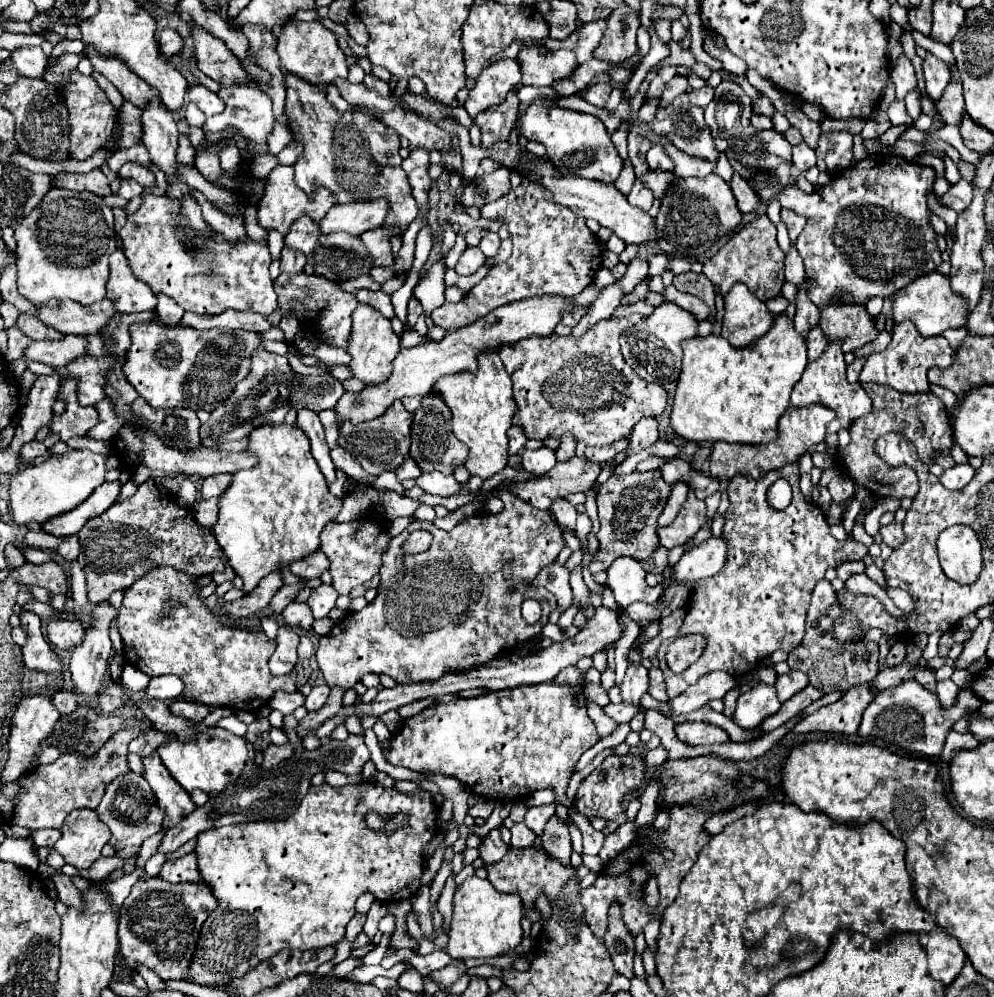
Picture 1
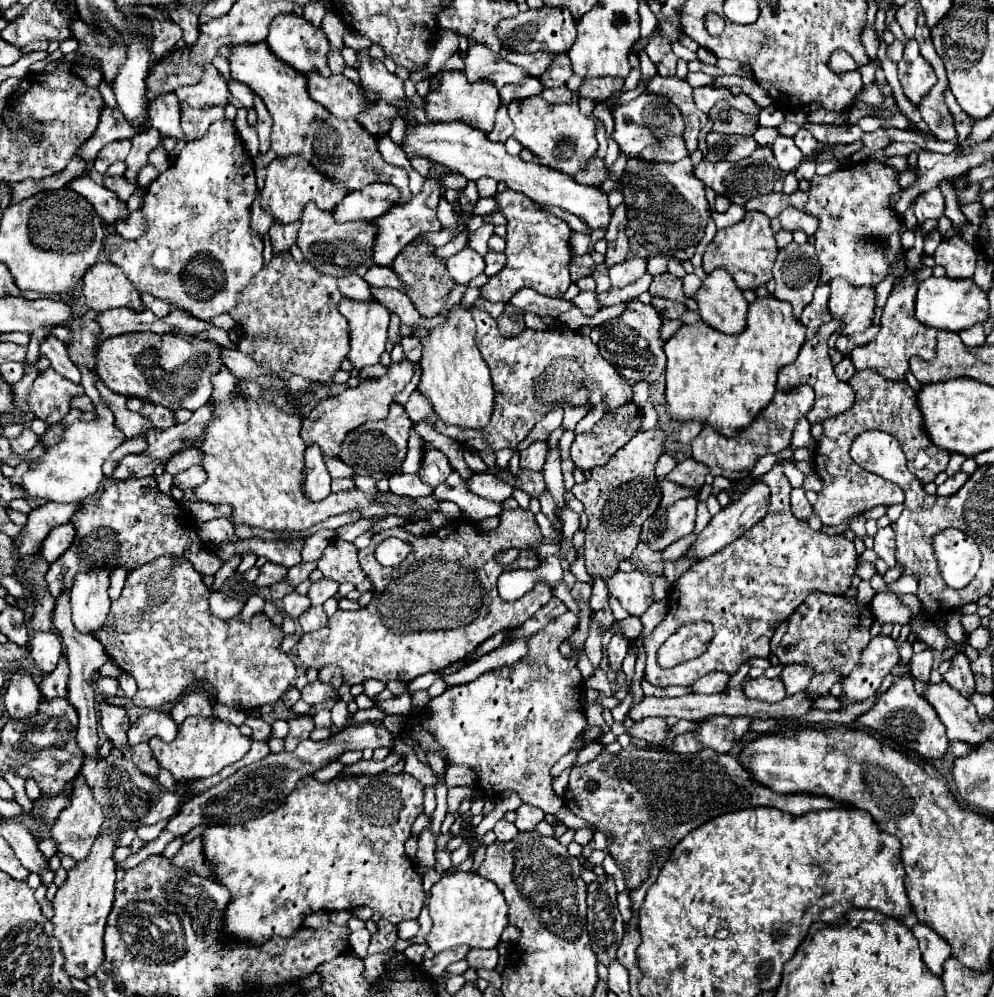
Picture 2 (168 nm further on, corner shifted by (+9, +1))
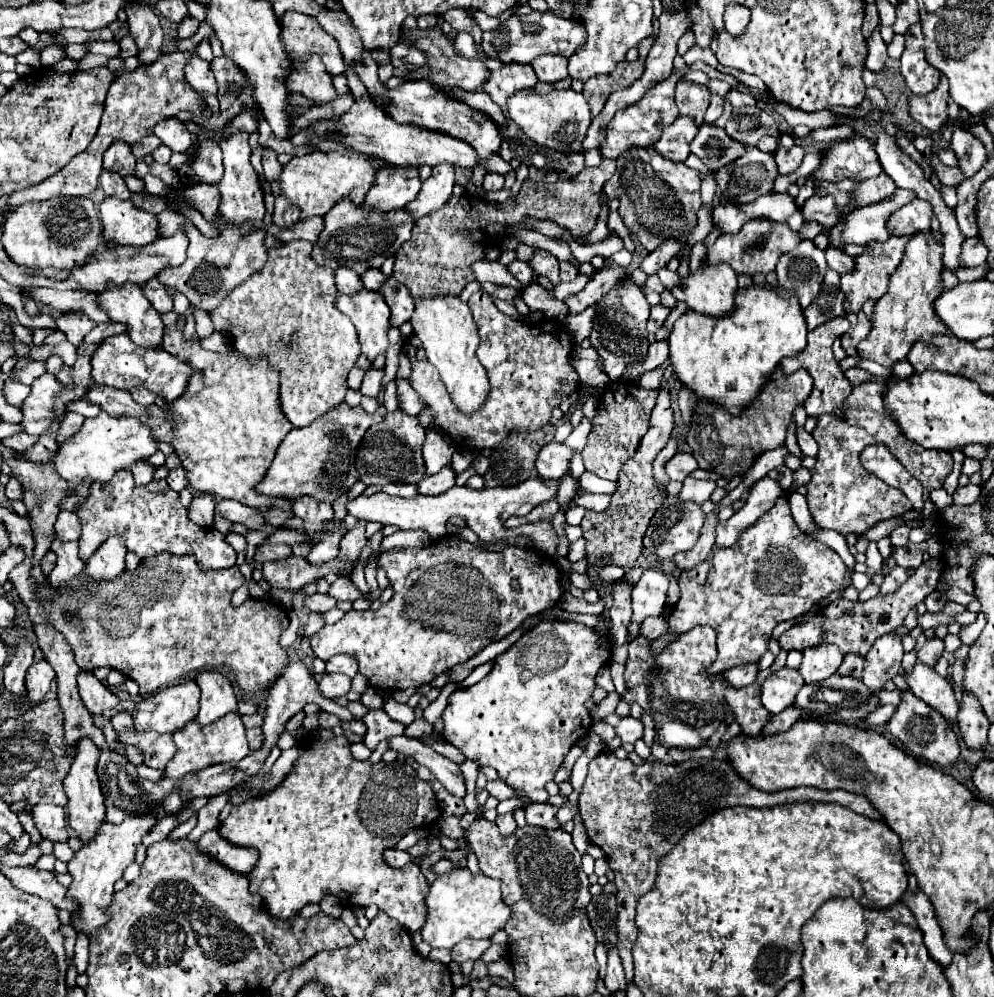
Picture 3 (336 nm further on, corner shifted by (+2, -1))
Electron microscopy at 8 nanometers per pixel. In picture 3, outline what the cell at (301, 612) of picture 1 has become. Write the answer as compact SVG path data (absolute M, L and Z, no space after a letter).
M313 594L313 596L305 598L305 608L309 612L327 612L327 610L335 608L335 604L337 604L337 600L327 594Z

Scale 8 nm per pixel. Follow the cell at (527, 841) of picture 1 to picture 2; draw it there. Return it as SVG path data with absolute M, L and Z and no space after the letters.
M498 820L496 826L494 826L494 834L496 834L496 840L508 842L508 840L512 840L512 838L518 834L518 830L516 830L516 826L514 826L512 822L508 822L508 820Z

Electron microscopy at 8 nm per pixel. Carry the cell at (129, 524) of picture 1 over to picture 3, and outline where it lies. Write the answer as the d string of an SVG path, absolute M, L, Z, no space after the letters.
M119 470L119 472L115 472L115 476L107 484L91 484L87 500L83 500L77 506L75 514L79 516L79 520L83 524L83 532L79 538L79 556L83 562L87 562L99 550L99 544L103 544L103 540L117 536L125 542L127 550L135 552L141 560L157 556L161 552L169 552L169 554L193 554L193 556L197 556L197 562L201 564L203 570L229 568L235 564L235 550L225 542L225 536L221 532L217 532L215 528L201 528L201 526L193 524L187 516L187 508L183 508L179 502L179 494L175 494L165 480L155 480L147 486L137 486L133 482L131 470Z

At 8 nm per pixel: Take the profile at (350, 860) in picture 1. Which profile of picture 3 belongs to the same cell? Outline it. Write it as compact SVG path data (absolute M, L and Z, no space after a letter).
M337 736L333 742L307 740L307 746L311 748L305 750L305 754L293 764L293 770L285 782L275 788L275 792L263 796L261 800L247 800L233 806L229 818L219 826L219 834L225 840L231 840L235 846L255 848L259 852L257 864L247 874L249 890L261 894L269 916L281 920L297 916L303 906L319 904L325 896L339 898L343 906L351 906L353 898L357 896L357 908L377 904L381 912L395 918L409 932L421 930L423 922L427 920L425 898L429 894L429 884L417 864L391 868L383 860L383 852L393 848L409 830L431 822L435 824L439 818L439 806L431 786L415 774L411 764L373 764L369 760L355 760L349 752L349 740L345 736Z

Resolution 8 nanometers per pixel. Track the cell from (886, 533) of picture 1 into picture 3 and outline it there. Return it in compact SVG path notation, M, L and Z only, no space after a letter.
M893 546L893 550L891 550L891 556L895 558L895 562L897 562L897 566L903 566L903 568L911 568L911 566L919 566L923 560L921 560L921 552L917 550L917 552L911 552L911 548L909 546Z

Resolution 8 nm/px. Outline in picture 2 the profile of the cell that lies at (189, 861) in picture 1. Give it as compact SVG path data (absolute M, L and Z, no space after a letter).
M194 838L192 842L186 842L180 852L172 858L172 864L176 868L182 868L186 872L194 872L198 876L214 876L214 868L204 862L204 846L202 838Z

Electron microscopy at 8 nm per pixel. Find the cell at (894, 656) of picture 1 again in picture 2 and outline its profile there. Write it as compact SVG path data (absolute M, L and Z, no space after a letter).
M874 636L864 648L864 654L856 664L856 670L852 670L852 674L848 674L848 678L844 678L842 682L844 688L842 702L848 706L874 696L884 676L898 662L900 654L894 640L890 636Z

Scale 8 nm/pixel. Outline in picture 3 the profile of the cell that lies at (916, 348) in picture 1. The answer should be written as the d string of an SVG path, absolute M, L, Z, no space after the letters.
M917 232L905 248L905 256L891 276L889 292L877 302L873 314L873 330L871 334L857 344L859 358L875 360L885 368L893 368L897 362L907 360L909 350L917 340L929 342L935 334L945 334L943 322L935 316L931 308L935 296L943 292L941 286L941 270L943 270L943 248L937 244L931 232Z

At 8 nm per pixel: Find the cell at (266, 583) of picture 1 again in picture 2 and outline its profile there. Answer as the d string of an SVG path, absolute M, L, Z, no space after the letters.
M266 562L262 568L260 568L260 574L256 578L256 586L272 586L276 582L282 582L284 578L288 576L288 568L286 566L280 566L280 564L272 564L272 562Z

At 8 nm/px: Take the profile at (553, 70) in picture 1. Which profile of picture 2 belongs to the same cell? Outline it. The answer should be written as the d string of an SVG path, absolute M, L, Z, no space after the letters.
M468 44L466 50L466 78L468 82L486 80L492 82L498 90L510 82L520 82L524 78L530 78L524 68L508 64L504 58L494 54L484 44Z

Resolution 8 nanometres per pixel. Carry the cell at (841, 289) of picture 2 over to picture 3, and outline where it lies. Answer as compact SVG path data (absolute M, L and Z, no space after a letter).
M891 236L891 240L887 240L883 244L871 242L869 244L869 252L857 256L857 270L853 274L841 276L841 290L845 294L845 312L847 314L857 314L857 312L861 312L861 308L863 308L863 304L867 300L875 300L877 302L881 296L887 294L889 278L897 270L897 266L901 264L905 244L909 242L912 236Z

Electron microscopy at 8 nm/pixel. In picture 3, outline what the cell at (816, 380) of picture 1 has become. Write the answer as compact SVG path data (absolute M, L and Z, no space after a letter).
M841 316L841 318L835 318L835 320L827 322L827 324L823 324L823 326L819 326L819 328L815 328L815 330L809 332L809 336L807 336L807 348L805 348L805 352L799 354L797 360L793 360L793 366L795 366L793 370L805 368L805 370L811 374L813 382L815 382L811 396L809 396L809 398L805 400L805 404L803 404L807 416L811 416L811 418L819 418L819 416L823 416L823 414L841 416L841 414L843 414L843 404L845 404L847 396L851 394L851 382L845 378L845 374L843 374L843 370L839 368L837 360L833 358L833 350L831 350L833 340L835 340L837 336L845 334L845 328L849 328L849 320L843 318L843 316Z

